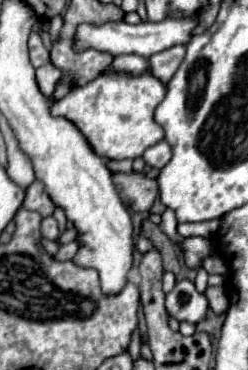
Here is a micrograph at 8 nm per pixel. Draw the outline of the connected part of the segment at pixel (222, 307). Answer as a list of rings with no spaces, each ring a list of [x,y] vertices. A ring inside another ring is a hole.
[[[209,286],[205,290],[209,298],[209,306],[215,314],[225,314],[227,312],[227,290],[225,286]]]

